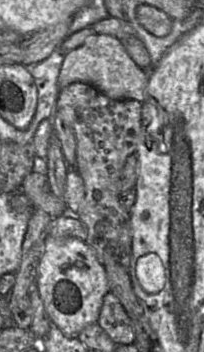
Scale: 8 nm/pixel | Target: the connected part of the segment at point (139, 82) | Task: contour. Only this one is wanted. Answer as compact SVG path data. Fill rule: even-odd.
M95 34L68 53L59 73L60 90L71 83L83 82L94 86L112 100L136 100L143 102L148 85L147 73L139 68L127 53L121 41L109 34Z

